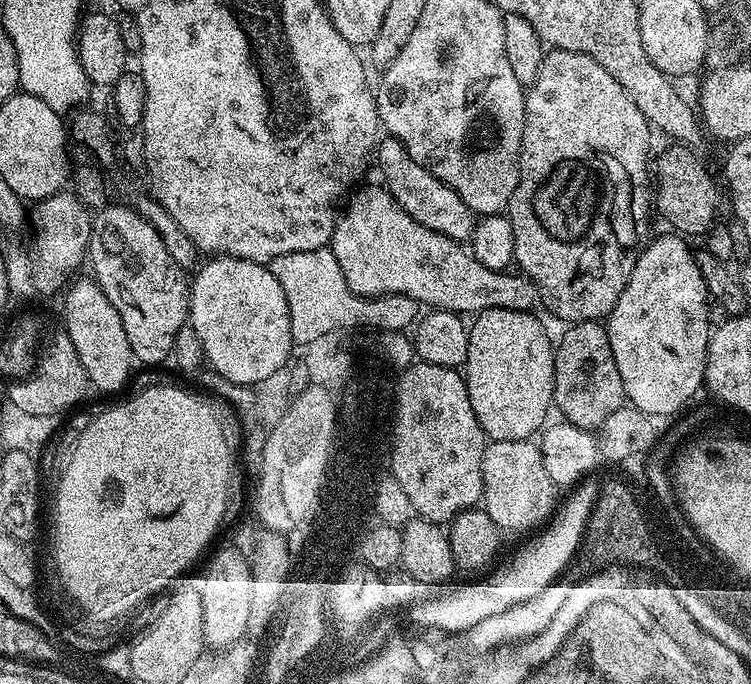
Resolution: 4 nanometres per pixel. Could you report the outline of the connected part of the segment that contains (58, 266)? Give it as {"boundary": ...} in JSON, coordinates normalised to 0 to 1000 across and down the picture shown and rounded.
{"boundary":[[[81,278],[79,281],[73,281],[73,284],[64,287],[59,292],[47,294],[44,307],[40,310],[40,333],[43,327],[43,352],[39,354],[33,363],[21,363],[16,370],[12,371],[11,376],[4,376],[4,386],[8,389],[8,406],[11,408],[11,425],[15,428],[17,434],[21,433],[64,433],[68,427],[79,428],[81,423],[87,420],[88,408],[85,409],[85,402],[89,401],[95,392],[101,392],[108,385],[109,387],[113,385],[117,361],[120,360],[120,342],[123,341],[123,319],[124,311],[116,304],[111,295],[100,287],[100,282],[93,278]]]}

